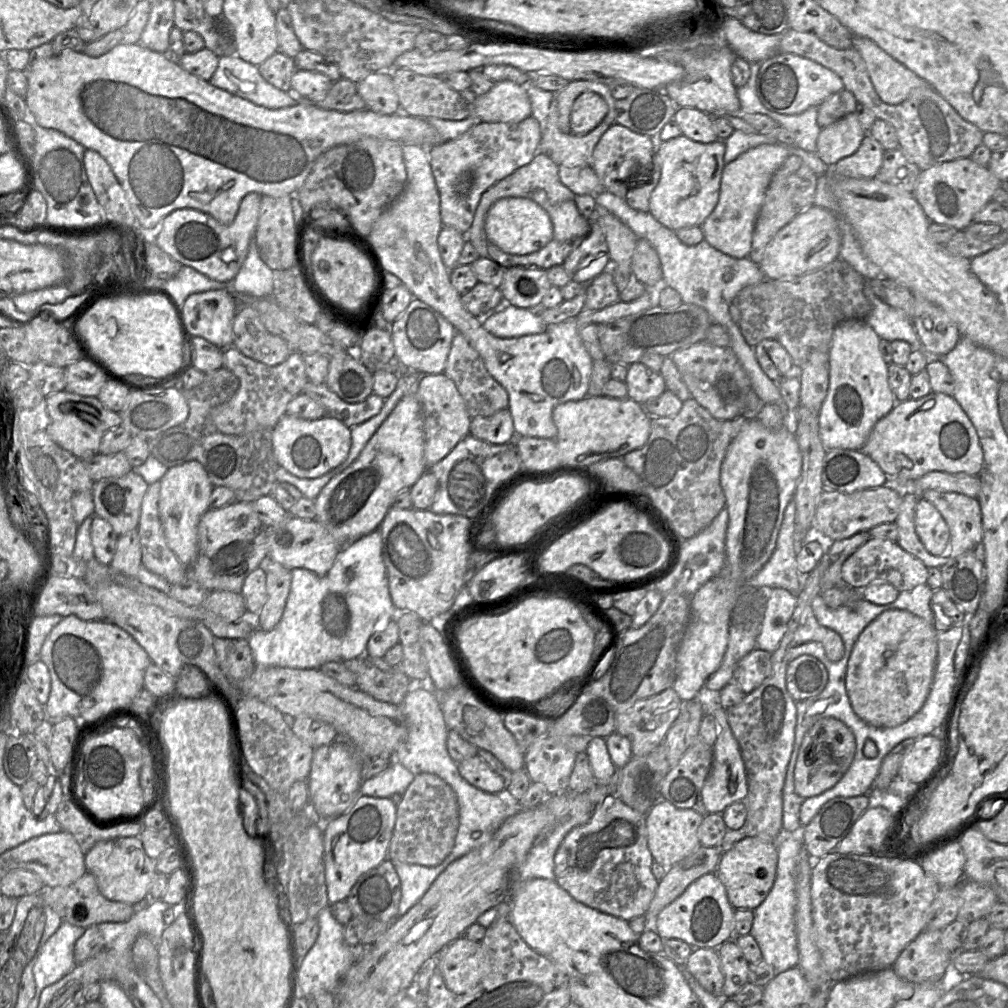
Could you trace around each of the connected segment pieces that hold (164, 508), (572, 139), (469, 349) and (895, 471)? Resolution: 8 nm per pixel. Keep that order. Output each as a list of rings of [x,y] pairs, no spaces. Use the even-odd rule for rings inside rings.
[[[197,460],[170,467],[159,481],[159,514],[167,545],[185,567],[190,567],[198,555],[198,523],[210,509],[214,485],[204,466]]]
[[[555,94],[555,99],[550,104],[549,108],[549,114],[547,118],[547,124],[546,128],[543,132],[543,135],[541,137],[541,141],[539,144],[539,151],[545,153],[550,159],[552,159],[558,166],[559,165],[564,165],[566,167],[576,167],[576,166],[591,166],[592,167],[592,162],[593,162],[593,152],[594,148],[597,145],[598,141],[600,140],[601,136],[604,134],[604,132],[615,122],[616,118],[616,109],[615,109],[615,103],[616,99],[613,97],[612,99],[612,107],[608,107],[608,112],[604,119],[601,121],[601,123],[595,127],[593,130],[590,132],[584,134],[584,135],[576,135],[572,132],[570,133],[564,133],[559,129],[558,126],[558,117],[559,117],[559,111],[558,111],[558,106],[557,106],[557,101],[556,101],[556,94]]]
[[[460,332],[454,334],[444,373],[454,382],[464,399],[467,412],[471,418],[489,416],[498,410],[508,408],[509,397],[507,391],[491,376],[479,353]]]
[[[934,391],[918,399],[908,398],[903,401],[897,401],[891,411],[875,423],[866,440],[866,443],[860,451],[870,456],[872,460],[874,460],[880,466],[880,468],[888,475],[888,477],[890,477],[890,479],[896,481],[913,481],[931,471],[942,471],[953,474],[966,473],[969,475],[977,475],[985,469],[984,454],[979,441],[979,436],[971,420],[962,409],[960,404],[951,395]]]

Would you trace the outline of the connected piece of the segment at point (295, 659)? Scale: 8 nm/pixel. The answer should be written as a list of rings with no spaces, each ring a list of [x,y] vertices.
[[[377,529],[355,542],[342,546],[326,576],[320,577],[304,568],[293,569],[291,573],[290,593],[280,622],[270,631],[256,629],[248,638],[255,664],[320,669],[327,662],[343,662],[367,655],[366,648],[370,637],[375,632],[386,629],[396,610],[389,592],[380,530]]]

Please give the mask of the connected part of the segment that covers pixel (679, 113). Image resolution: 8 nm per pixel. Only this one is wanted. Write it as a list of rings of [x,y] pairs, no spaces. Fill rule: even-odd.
[[[678,107],[673,119],[687,138],[700,142],[711,143],[718,140],[713,117],[696,108]]]

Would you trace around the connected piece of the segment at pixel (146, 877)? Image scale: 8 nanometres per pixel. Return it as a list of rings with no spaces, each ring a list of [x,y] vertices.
[[[138,836],[99,841],[85,854],[85,866],[88,873],[95,876],[99,892],[108,900],[131,905],[147,905],[151,884],[157,875],[156,859],[150,858],[144,850]]]

